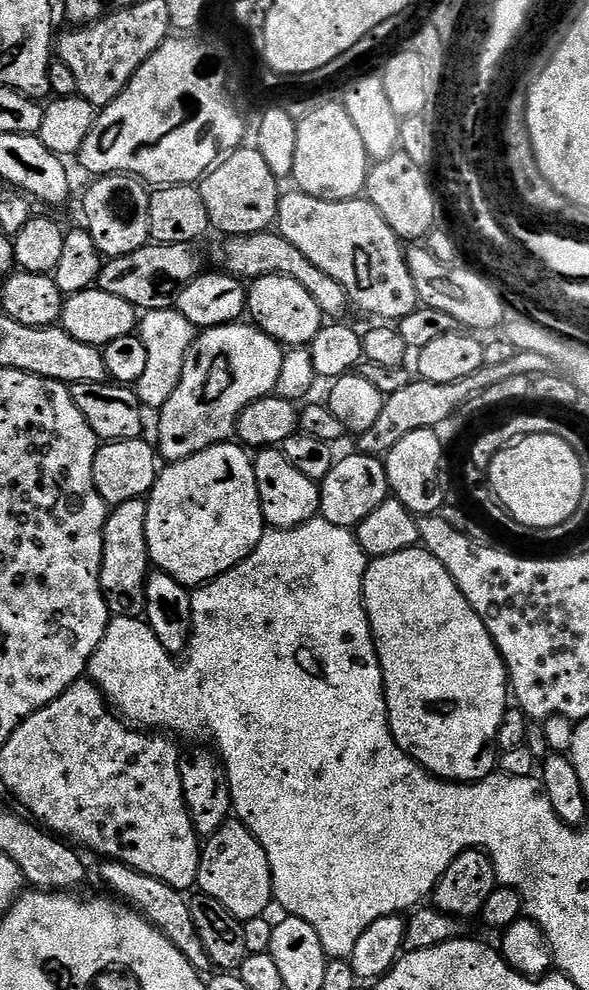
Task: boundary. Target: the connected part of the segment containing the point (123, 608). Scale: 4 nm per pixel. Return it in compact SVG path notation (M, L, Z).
M147 499L131 500L115 505L109 511L104 527L104 549L100 567L100 589L109 613L122 620L138 620L145 615L146 582L150 571L146 542Z

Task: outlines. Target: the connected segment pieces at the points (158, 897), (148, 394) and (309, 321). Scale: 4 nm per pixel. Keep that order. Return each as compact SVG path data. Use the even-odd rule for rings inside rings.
M108 860L100 868L100 876L109 888L109 893L115 894L121 901L135 908L141 916L152 921L152 925L162 933L194 966L197 972L208 974L213 971L214 965L210 954L206 954L206 946L202 946L202 938L198 938L198 930L194 926L194 918L188 914L189 897L179 892L174 886L162 882L158 878L150 878L150 874L142 874L130 866L117 860Z
M175 308L145 311L138 324L138 334L146 345L146 370L134 386L134 391L145 409L159 410L174 394L182 378L182 366L188 357L190 346L197 338L196 329Z
M257 276L247 285L247 315L255 327L270 338L274 338L281 346L308 346L325 323L326 317L320 311L318 302L310 298L306 286L294 282L294 278L285 276Z

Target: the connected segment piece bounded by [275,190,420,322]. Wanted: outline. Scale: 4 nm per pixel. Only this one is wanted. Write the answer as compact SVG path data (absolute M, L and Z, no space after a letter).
M299 190L291 191L281 195L276 211L275 227L279 235L284 236L290 246L298 246L298 250L302 250L302 254L306 254L306 258L318 266L318 270L330 274L334 282L339 282L355 307L357 304L362 311L377 316L380 322L398 322L417 308L420 299L418 290L414 290L414 280L410 278L405 245L369 200L323 200Z

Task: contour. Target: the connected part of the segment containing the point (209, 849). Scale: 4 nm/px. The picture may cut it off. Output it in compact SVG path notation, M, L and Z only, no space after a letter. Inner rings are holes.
M229 818L214 835L203 841L196 882L203 895L218 898L230 914L243 921L265 915L269 911L268 903L271 905L274 900L266 850L238 818Z

